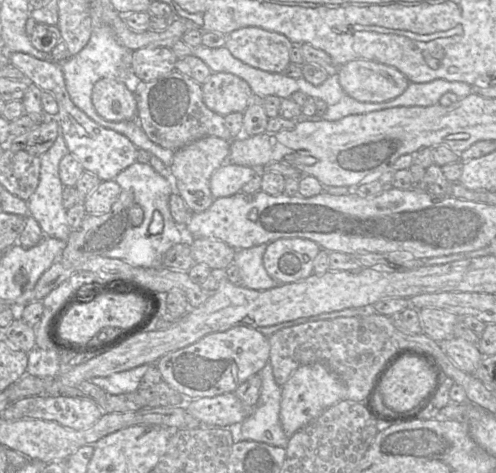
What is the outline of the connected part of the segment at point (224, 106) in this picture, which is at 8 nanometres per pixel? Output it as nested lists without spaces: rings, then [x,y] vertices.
[[[226,72],[212,73],[201,87],[205,105],[222,116],[233,112],[243,113],[253,96],[245,80]]]

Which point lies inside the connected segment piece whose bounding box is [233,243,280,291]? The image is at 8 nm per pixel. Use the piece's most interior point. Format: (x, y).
(253, 275)

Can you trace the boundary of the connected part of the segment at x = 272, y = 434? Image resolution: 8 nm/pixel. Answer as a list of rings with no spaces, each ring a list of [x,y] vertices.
[[[269,362],[257,374],[262,381],[259,401],[252,409],[250,415],[240,425],[229,428],[233,435],[234,443],[256,441],[286,448],[290,437],[284,433],[280,422],[281,387],[274,380],[272,366]]]

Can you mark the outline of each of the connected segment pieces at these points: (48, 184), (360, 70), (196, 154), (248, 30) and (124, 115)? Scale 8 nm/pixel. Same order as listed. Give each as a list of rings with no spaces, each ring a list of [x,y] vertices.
[[[59,133],[54,144],[40,156],[39,184],[27,200],[29,215],[36,219],[46,237],[68,240],[71,227],[62,202],[64,186],[59,177],[59,163],[69,153]]]
[[[365,59],[339,66],[337,77],[344,92],[361,102],[389,101],[401,95],[410,84],[394,66]]]
[[[206,136],[174,151],[169,167],[174,178],[174,189],[182,197],[191,213],[200,213],[208,209],[214,197],[210,191],[210,178],[215,170],[228,161],[230,141],[216,136]]]
[[[243,27],[227,34],[225,47],[242,62],[267,72],[282,73],[290,63],[290,49],[294,43],[285,34],[259,27]]]
[[[115,78],[98,80],[93,86],[91,99],[97,113],[108,121],[128,121],[137,117],[135,93]]]

